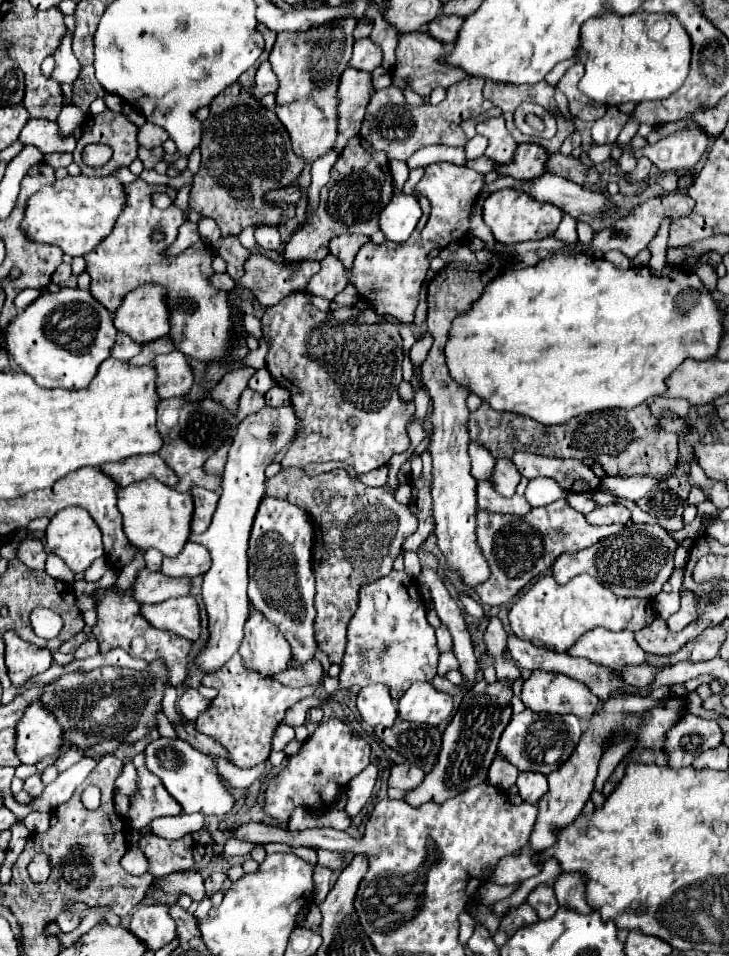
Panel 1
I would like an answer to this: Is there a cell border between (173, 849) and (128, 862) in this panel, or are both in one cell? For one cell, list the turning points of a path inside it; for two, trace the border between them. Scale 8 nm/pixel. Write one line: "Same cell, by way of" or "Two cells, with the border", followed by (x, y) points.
Two cells, with the border (138, 844), (139, 848), (141, 849), (141, 852), (145, 854), (145, 858), (149, 860), (149, 870), (147, 870), (148, 873)

